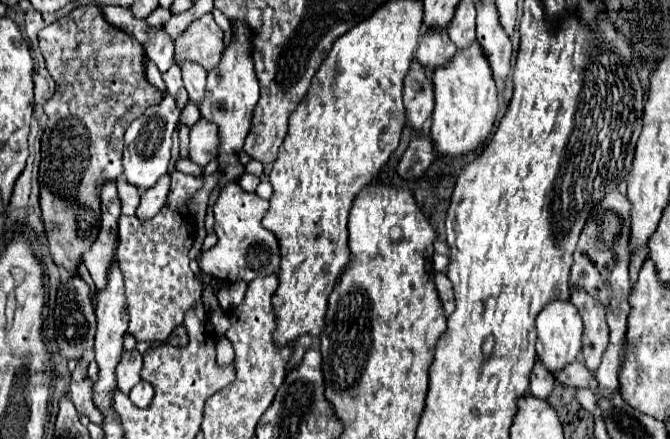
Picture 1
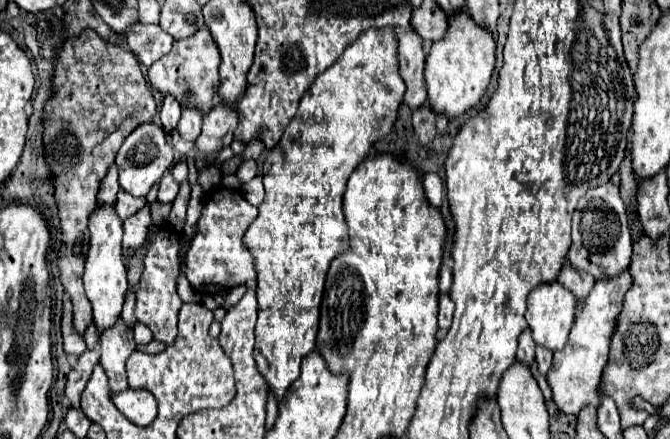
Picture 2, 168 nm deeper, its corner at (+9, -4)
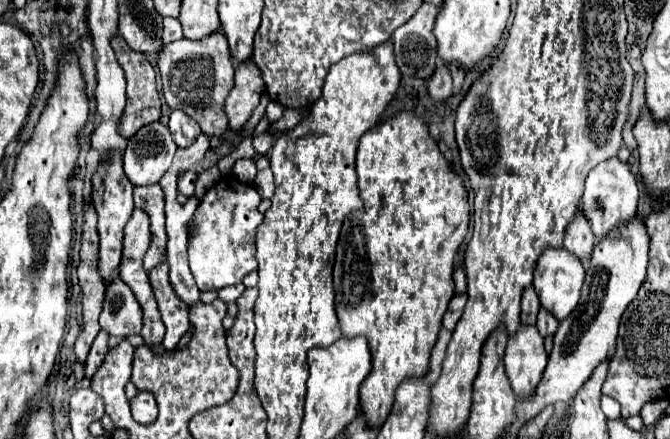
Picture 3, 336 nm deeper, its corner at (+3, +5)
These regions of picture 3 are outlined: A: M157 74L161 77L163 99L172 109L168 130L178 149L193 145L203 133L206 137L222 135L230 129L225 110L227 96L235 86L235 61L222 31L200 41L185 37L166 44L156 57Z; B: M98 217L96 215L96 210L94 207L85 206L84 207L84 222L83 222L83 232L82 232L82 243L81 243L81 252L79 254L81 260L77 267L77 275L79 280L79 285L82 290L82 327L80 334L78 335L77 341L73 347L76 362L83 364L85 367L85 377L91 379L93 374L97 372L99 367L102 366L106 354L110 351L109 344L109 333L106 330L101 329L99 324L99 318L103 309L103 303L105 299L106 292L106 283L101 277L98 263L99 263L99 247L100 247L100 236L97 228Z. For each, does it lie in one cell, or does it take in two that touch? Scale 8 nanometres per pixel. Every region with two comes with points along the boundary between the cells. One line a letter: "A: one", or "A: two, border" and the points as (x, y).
A: two, border (172, 109), (181, 109), (199, 126), (202, 132)
B: two, border (101, 329), (94, 337), (84, 364)

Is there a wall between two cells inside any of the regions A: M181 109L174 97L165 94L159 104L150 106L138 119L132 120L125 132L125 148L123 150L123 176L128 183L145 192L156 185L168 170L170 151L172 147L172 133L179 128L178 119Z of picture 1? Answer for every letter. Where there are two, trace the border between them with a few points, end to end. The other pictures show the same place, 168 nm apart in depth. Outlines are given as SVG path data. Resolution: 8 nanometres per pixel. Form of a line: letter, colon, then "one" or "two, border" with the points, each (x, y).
A: one

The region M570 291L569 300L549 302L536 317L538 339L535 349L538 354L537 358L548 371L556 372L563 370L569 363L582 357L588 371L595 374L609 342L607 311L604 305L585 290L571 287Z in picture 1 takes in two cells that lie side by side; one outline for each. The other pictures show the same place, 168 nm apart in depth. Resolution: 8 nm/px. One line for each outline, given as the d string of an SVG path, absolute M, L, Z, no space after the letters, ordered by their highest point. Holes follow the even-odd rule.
M571 287L570 291L569 301L577 307L583 321L582 358L588 371L595 374L609 342L607 311L585 290Z
M571 301L549 302L540 310L535 320L538 339L536 341L537 358L550 372L561 371L569 363L582 357L583 321L577 307Z

